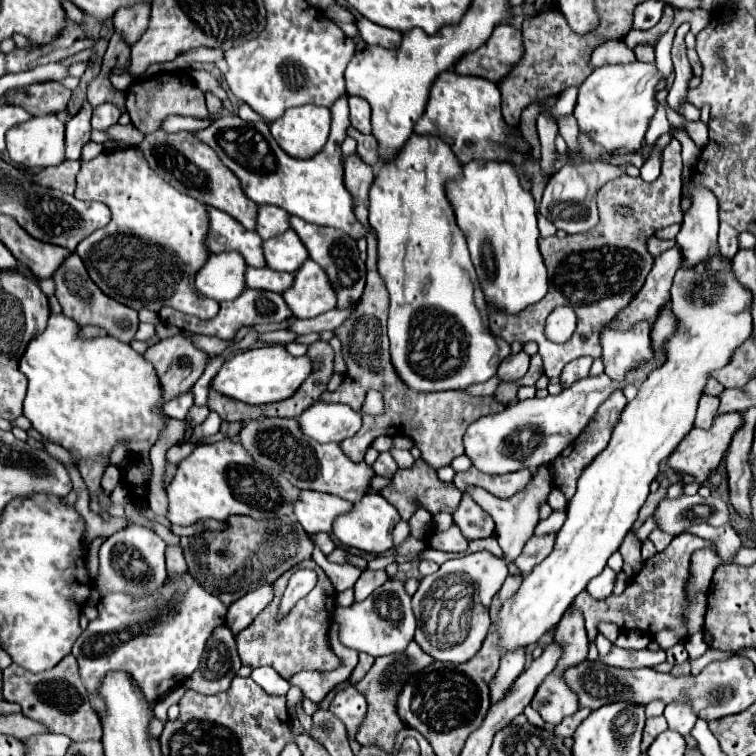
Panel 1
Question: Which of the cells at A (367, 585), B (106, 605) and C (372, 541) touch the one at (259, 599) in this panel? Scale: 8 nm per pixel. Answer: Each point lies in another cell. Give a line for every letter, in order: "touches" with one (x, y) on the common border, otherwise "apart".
A: apart
B: touches (225, 614)
C: apart

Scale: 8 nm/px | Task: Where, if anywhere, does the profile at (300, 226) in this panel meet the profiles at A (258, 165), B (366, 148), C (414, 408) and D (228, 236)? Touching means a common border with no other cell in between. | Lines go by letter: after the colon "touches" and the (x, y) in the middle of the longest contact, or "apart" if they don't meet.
A: touches (326, 226)
B: apart
C: touches (364, 283)
D: apart

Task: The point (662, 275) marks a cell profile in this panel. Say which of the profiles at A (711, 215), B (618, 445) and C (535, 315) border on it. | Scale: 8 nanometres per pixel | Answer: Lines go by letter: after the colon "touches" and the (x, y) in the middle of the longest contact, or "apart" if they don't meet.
A: touches (680, 254)
B: touches (671, 285)
C: touches (635, 294)

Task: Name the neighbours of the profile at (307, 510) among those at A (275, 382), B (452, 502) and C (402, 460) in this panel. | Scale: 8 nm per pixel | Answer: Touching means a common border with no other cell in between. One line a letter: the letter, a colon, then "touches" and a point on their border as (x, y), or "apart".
A: apart
B: apart
C: apart

